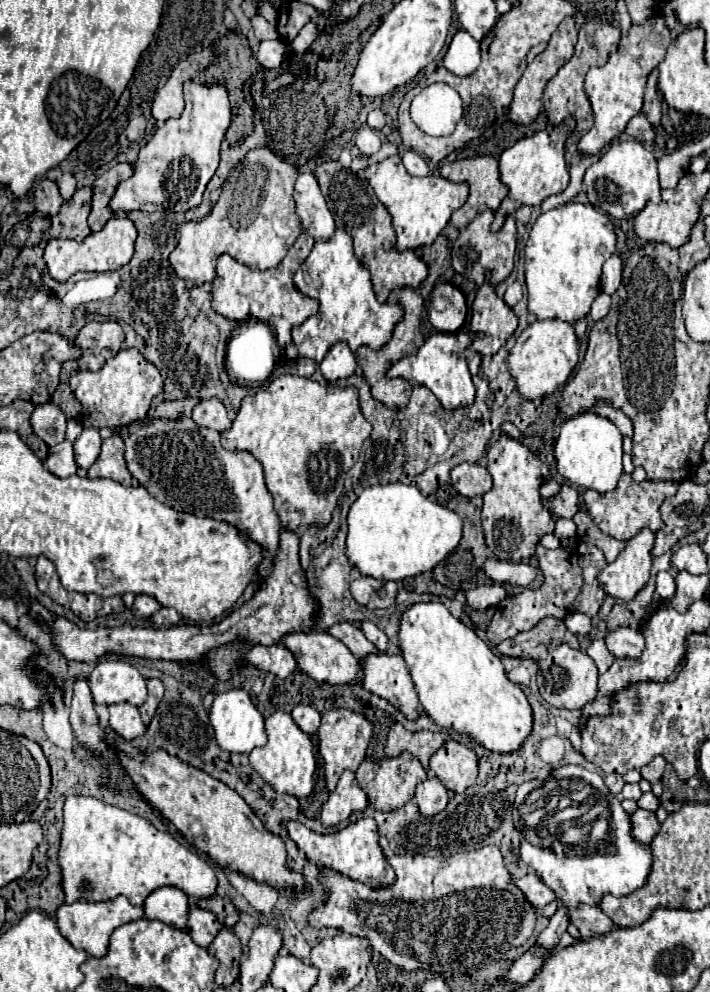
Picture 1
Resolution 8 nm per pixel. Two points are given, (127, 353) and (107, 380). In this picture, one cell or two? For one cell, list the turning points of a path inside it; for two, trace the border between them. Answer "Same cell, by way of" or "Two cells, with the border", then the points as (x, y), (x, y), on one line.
Same cell, by way of (112, 381)

